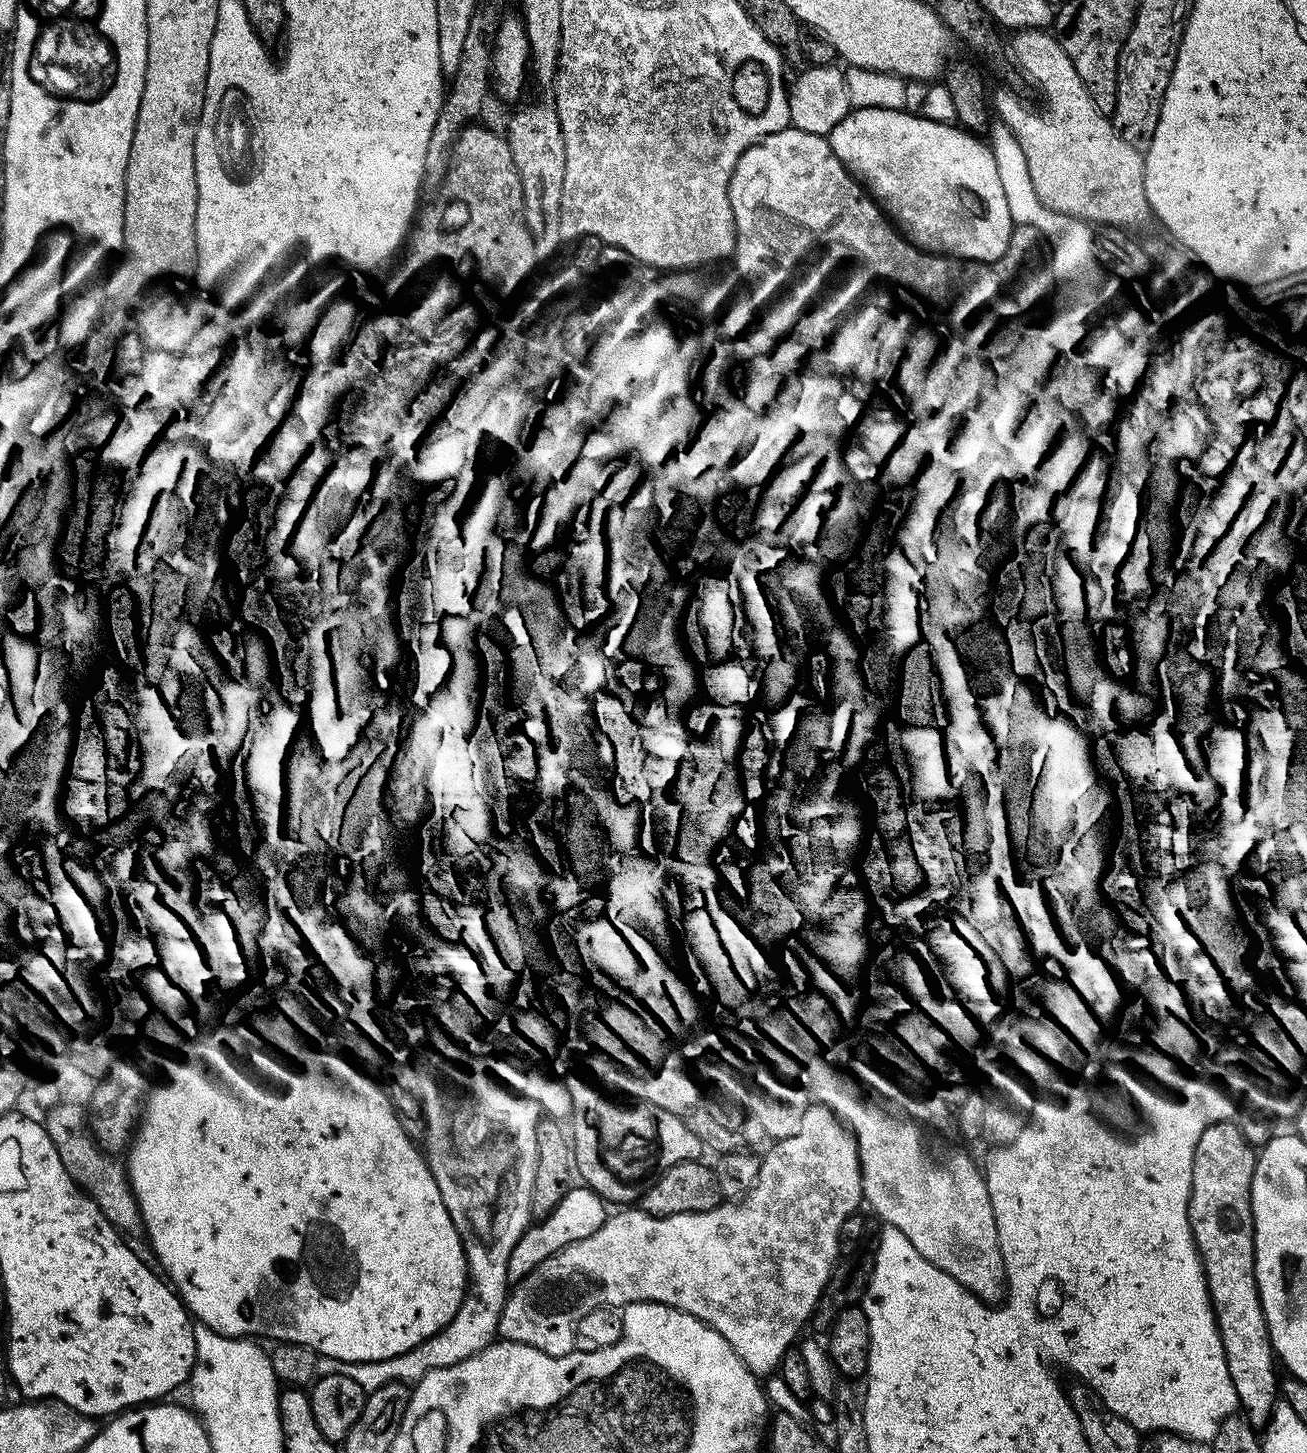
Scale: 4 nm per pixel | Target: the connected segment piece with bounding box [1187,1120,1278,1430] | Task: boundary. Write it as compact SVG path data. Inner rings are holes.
M1232 1120L1212 1124L1205 1130L1195 1147L1187 1220L1208 1279L1208 1298L1216 1315L1239 1407L1248 1423L1260 1430L1272 1419L1272 1409L1278 1401L1278 1360L1272 1351L1256 1281L1252 1184L1257 1155L1257 1149L1246 1142Z

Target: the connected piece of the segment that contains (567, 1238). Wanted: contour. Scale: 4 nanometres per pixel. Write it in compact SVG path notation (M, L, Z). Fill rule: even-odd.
M587 1186L576 1187L569 1187L568 1193L559 1202L551 1205L549 1212L552 1213L545 1220L537 1219L521 1234L518 1244L514 1246L513 1254L510 1255L509 1281L517 1282L526 1278L535 1267L556 1252L560 1252L568 1244L578 1242L582 1238L590 1238L608 1219L610 1212L602 1197Z

